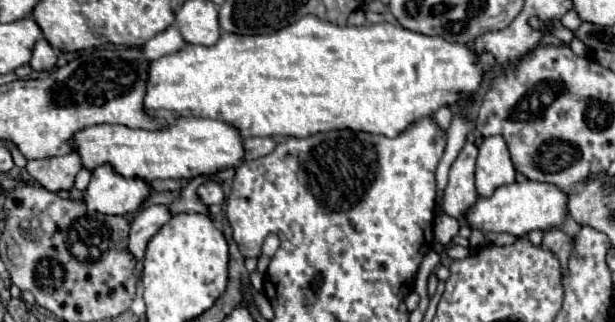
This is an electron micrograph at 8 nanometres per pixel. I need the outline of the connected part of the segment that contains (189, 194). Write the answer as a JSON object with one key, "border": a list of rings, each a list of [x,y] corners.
{"border":[[[199,175],[196,178],[192,178],[190,180],[190,184],[188,184],[188,188],[184,190],[184,196],[182,196],[182,200],[174,200],[168,208],[170,208],[170,214],[180,214],[180,212],[202,212],[202,214],[208,214],[208,208],[198,200],[198,196],[196,196],[196,188],[204,182],[204,180],[208,180],[209,176]]]}

